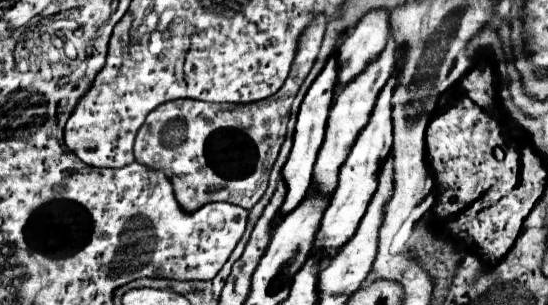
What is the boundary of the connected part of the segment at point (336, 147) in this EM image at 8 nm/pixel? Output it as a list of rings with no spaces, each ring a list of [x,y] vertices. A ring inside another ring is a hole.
[[[390,36],[390,44],[386,46],[386,50],[382,52],[382,58],[378,58],[378,62],[372,62],[368,66],[368,70],[364,70],[356,82],[350,82],[350,86],[346,86],[344,90],[338,92],[338,98],[334,100],[332,108],[330,108],[330,116],[328,116],[328,124],[326,124],[326,138],[324,144],[320,148],[316,166],[314,166],[314,190],[322,196],[330,196],[334,194],[336,186],[338,186],[338,172],[342,168],[342,164],[346,162],[358,134],[362,132],[362,128],[368,124],[372,110],[376,106],[376,98],[380,94],[380,90],[384,88],[384,84],[388,82],[388,78],[392,76],[394,70],[394,38]]]

